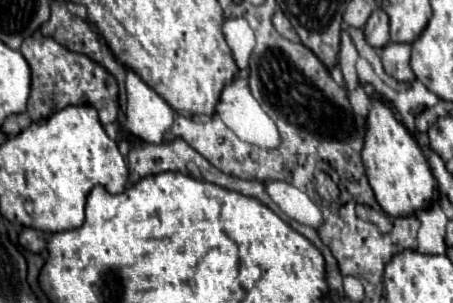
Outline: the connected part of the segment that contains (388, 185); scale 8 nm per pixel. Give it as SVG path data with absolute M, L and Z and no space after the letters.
M374 99L374 107L368 115L368 131L362 149L362 163L370 187L374 189L376 201L380 203L384 213L392 217L406 217L430 207L436 189L436 179L430 171L430 165L422 155L420 147L416 145L416 141L404 129L404 125L400 125L394 119L392 111L378 99Z

